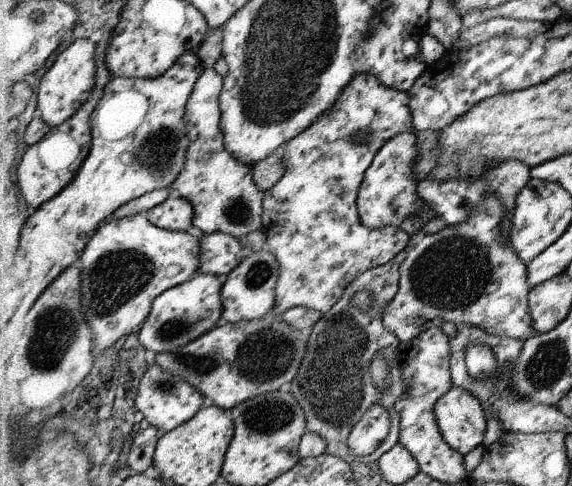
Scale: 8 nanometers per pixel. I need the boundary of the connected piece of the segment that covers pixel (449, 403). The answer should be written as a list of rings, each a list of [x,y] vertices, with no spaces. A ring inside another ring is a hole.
[[[454,384],[453,388],[442,397],[436,406],[436,415],[441,432],[450,448],[457,449],[464,457],[478,445],[484,445],[488,418],[482,402],[466,389]]]

